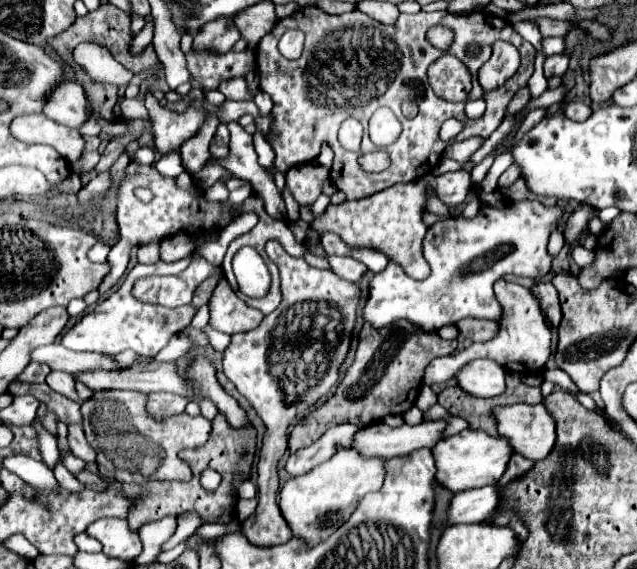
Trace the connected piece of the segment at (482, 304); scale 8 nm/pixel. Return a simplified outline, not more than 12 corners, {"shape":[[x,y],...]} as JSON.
{"shape":[[559,204],[429,226],[427,280],[389,262],[363,318],[433,332],[499,320],[495,280],[549,274]]}

